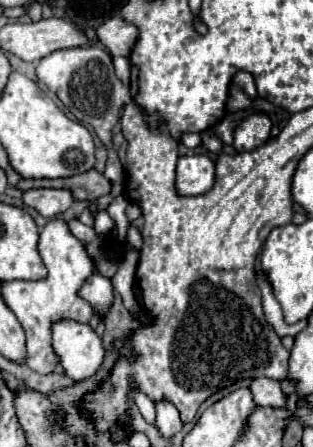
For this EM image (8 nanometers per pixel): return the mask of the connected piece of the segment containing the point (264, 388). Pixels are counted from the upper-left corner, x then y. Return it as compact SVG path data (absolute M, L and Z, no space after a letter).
M255 378L249 384L249 390L253 394L253 400L257 406L273 406L283 408L285 396L281 390L281 384L273 378Z

